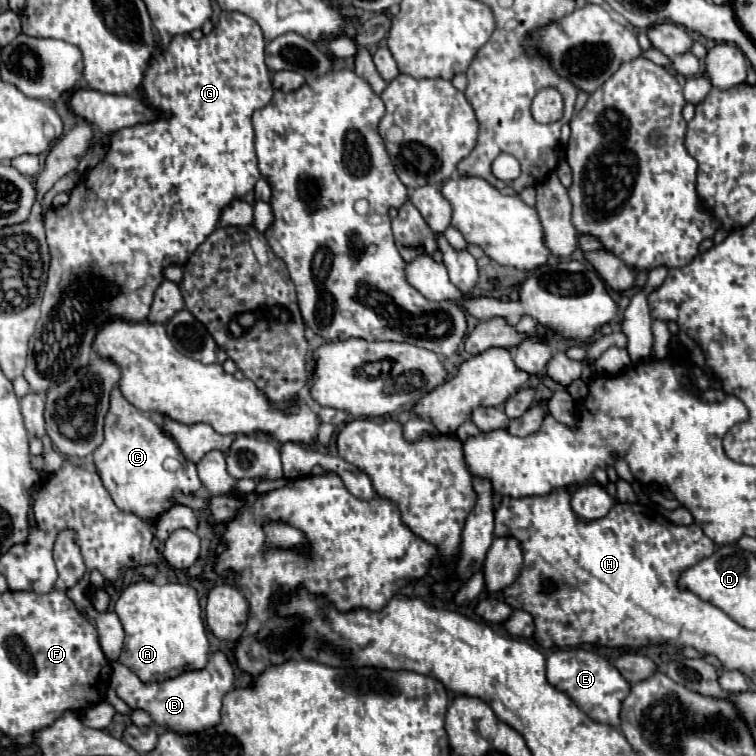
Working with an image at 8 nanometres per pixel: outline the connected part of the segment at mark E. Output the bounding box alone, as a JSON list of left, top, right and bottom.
[546,647,632,727]

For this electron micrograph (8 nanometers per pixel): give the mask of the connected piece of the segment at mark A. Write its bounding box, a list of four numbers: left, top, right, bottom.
[114,581,210,683]

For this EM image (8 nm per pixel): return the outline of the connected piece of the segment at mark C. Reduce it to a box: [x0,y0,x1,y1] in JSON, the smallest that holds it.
[94,387,202,521]

